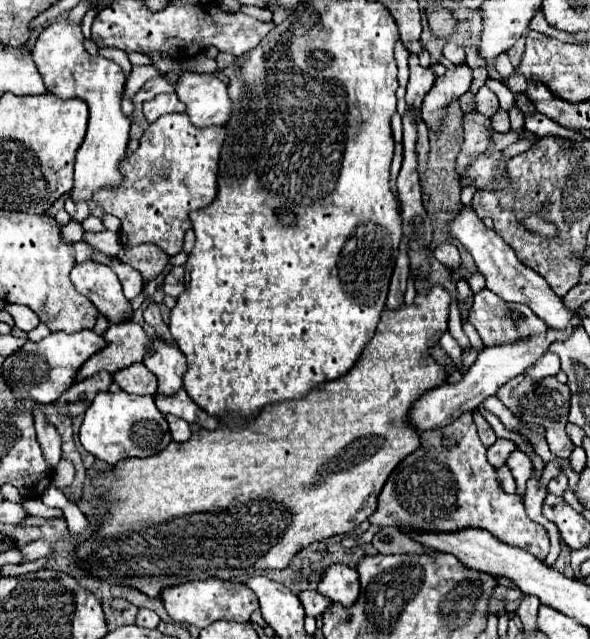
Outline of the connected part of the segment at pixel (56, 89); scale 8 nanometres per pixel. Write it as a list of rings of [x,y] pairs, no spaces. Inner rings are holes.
[[[68,19],[44,27],[32,49],[32,55],[50,93],[58,97],[66,95],[68,99],[80,97],[88,103],[88,109],[90,109],[88,133],[82,147],[76,153],[74,189],[70,193],[72,201],[88,203],[92,201],[96,191],[120,187],[122,183],[120,161],[126,157],[126,145],[128,145],[128,133],[130,133],[130,119],[122,115],[122,109],[120,109],[124,83],[126,83],[124,71],[112,59],[106,59],[100,55],[92,57],[84,47],[82,27]]]

